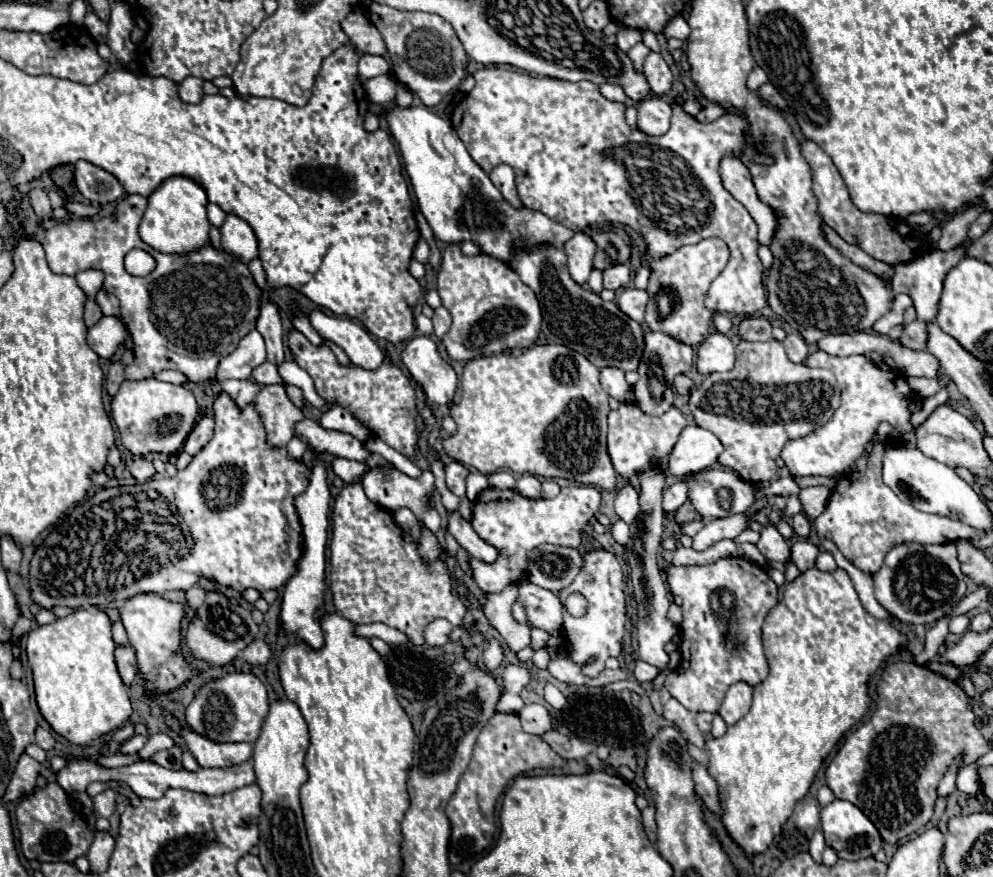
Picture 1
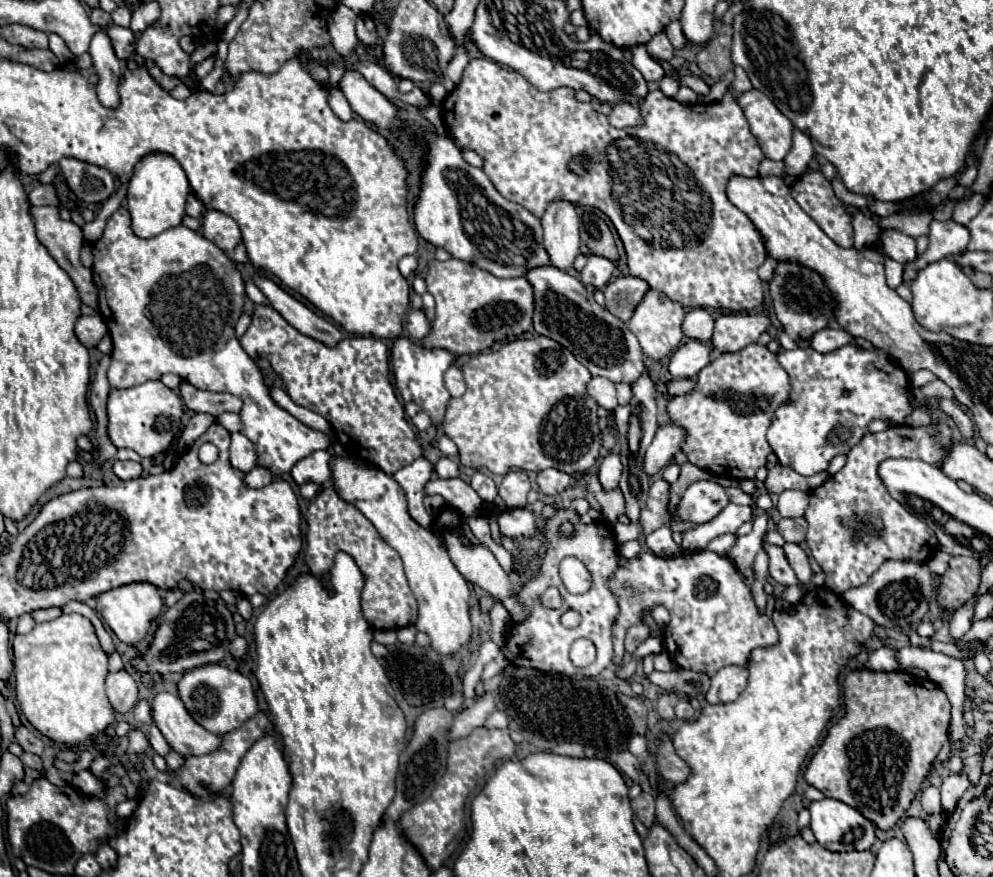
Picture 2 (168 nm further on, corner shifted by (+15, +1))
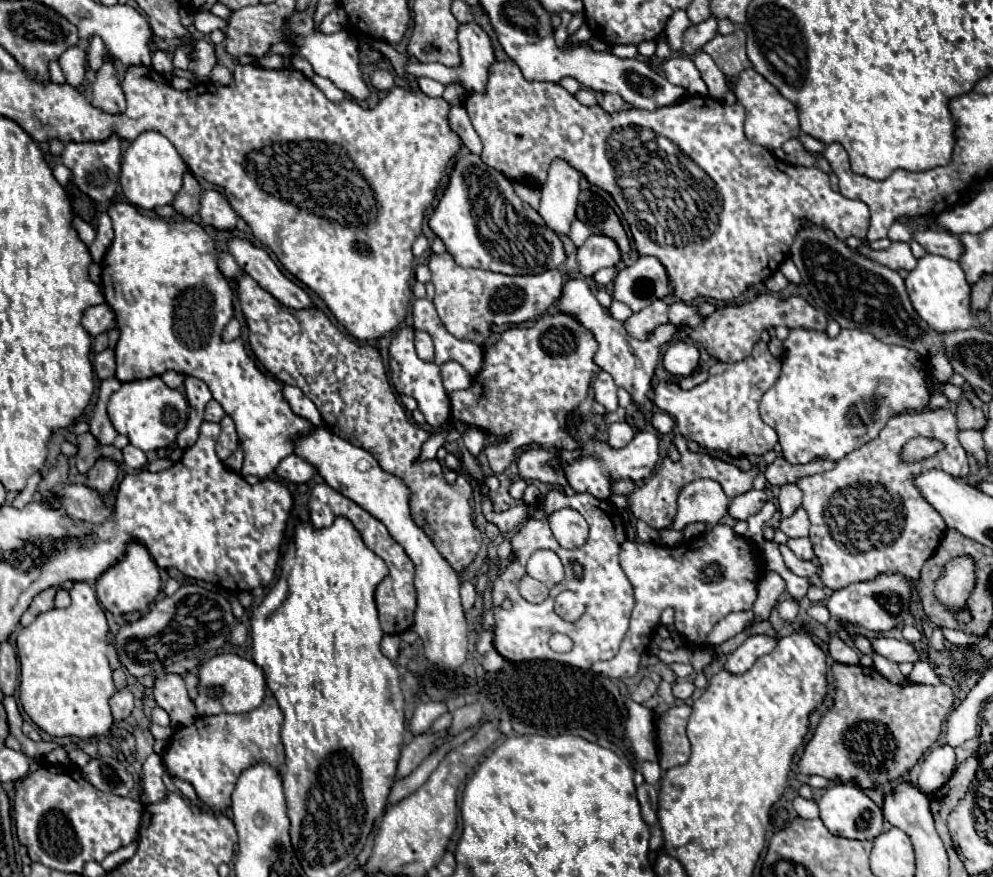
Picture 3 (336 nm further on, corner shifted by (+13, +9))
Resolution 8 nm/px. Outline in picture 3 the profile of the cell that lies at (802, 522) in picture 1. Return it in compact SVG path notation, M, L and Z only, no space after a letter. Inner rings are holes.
M799 508L791 518L783 518L779 526L789 538L803 538L809 536L809 518L803 508Z

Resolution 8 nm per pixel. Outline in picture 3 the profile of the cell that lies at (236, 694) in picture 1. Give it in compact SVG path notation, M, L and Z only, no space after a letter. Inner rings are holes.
M217 654L199 666L199 696L195 708L199 716L213 716L221 712L241 714L255 710L265 696L265 676L263 670L237 654Z

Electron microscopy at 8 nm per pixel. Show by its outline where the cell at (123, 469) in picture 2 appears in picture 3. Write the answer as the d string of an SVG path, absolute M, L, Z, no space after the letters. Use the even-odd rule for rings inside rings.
M127 444L123 448L123 464L129 468L129 470L141 470L147 466L147 456L143 450Z

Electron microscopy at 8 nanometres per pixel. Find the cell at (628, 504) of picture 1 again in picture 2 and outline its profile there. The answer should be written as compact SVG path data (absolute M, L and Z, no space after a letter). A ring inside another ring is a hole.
M609 452L609 456L599 466L599 482L605 492L611 492L617 488L621 478L621 460L617 454Z

